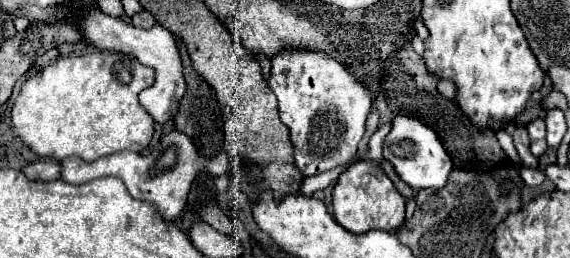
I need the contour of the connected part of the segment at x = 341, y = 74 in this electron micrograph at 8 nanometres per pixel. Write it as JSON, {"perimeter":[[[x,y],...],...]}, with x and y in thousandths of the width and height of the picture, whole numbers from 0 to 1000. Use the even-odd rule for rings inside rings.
{"perimeter":[[[496,190],[475,221],[468,329],[486,368],[493,469],[511,508],[518,640],[535,686],[605,640],[623,609],[658,360],[647,353],[612,260],[570,198]]]}

